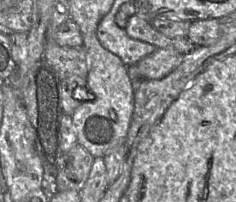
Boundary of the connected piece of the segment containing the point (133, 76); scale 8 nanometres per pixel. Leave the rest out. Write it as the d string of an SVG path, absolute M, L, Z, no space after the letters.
M157 48L153 53L128 67L131 81L161 79L176 69L183 60L183 54L171 48Z

